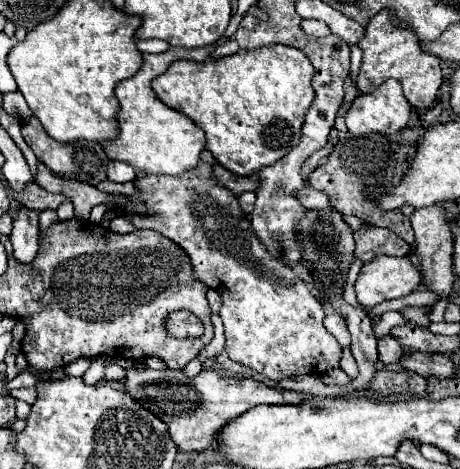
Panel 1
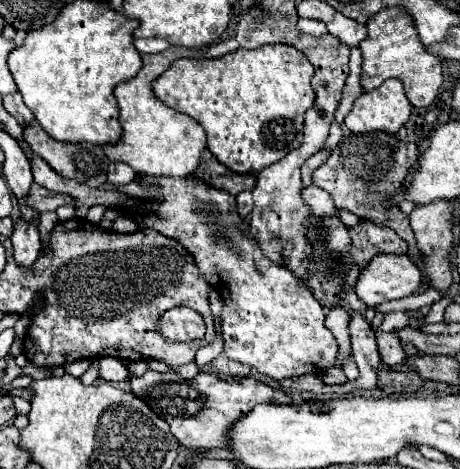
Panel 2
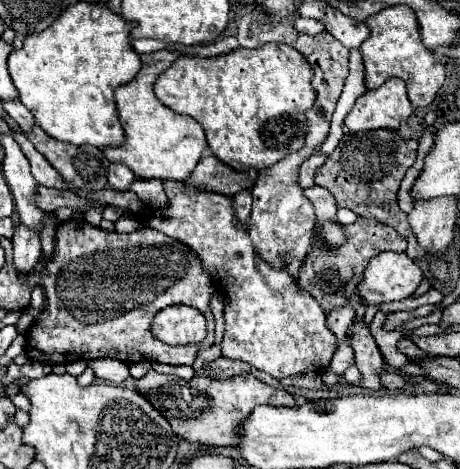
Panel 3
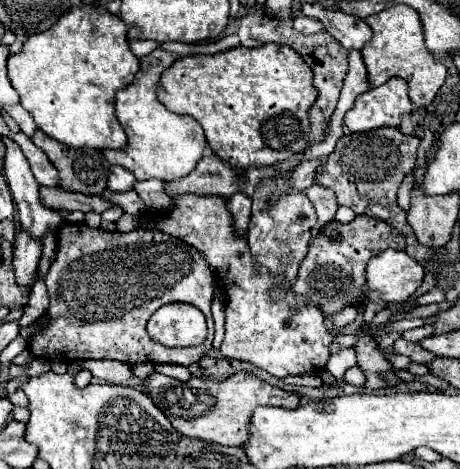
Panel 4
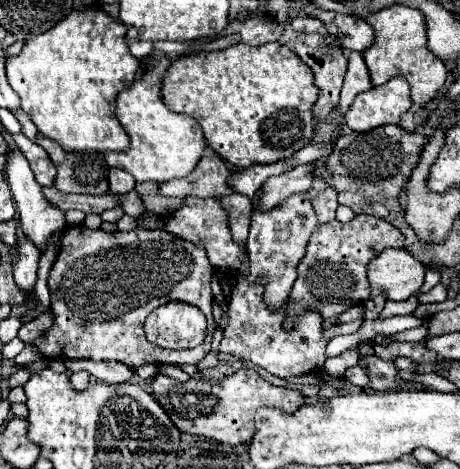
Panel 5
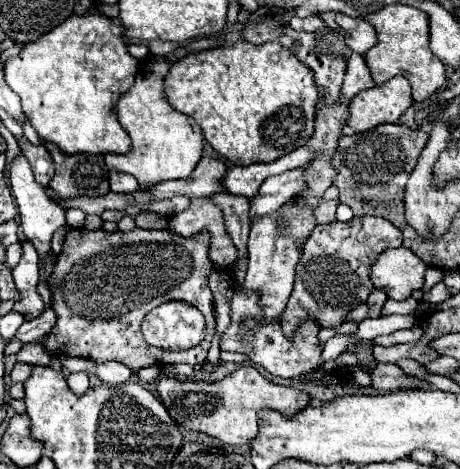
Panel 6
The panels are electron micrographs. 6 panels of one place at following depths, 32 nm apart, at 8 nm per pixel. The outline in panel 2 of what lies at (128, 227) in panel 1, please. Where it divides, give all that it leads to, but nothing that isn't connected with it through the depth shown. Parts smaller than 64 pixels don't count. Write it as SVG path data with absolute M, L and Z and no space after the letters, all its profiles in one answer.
M118 216L114 222L112 222L112 230L120 232L120 234L130 234L130 232L136 232L138 226L134 220L130 220L128 216Z

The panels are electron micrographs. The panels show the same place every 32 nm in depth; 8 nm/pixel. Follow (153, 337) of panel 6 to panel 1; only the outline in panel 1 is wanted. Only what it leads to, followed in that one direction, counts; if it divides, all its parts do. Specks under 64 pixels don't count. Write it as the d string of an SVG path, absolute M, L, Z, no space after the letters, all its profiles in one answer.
M188 310L172 312L166 318L166 330L176 338L196 338L200 332L204 332L202 322Z

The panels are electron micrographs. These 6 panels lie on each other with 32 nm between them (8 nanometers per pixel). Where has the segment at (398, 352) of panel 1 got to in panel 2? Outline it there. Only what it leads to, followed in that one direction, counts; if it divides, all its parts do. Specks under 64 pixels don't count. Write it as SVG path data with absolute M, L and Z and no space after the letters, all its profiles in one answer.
M376 332L376 342L378 342L378 352L382 358L382 364L394 366L394 364L404 364L404 350L396 334L388 332Z

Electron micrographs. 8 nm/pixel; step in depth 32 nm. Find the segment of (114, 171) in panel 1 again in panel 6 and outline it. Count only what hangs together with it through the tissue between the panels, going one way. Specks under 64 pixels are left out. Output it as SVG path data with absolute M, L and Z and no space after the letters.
M110 172L110 190L112 192L124 192L130 194L134 190L138 190L138 182L134 176L128 174L120 174L120 172Z

